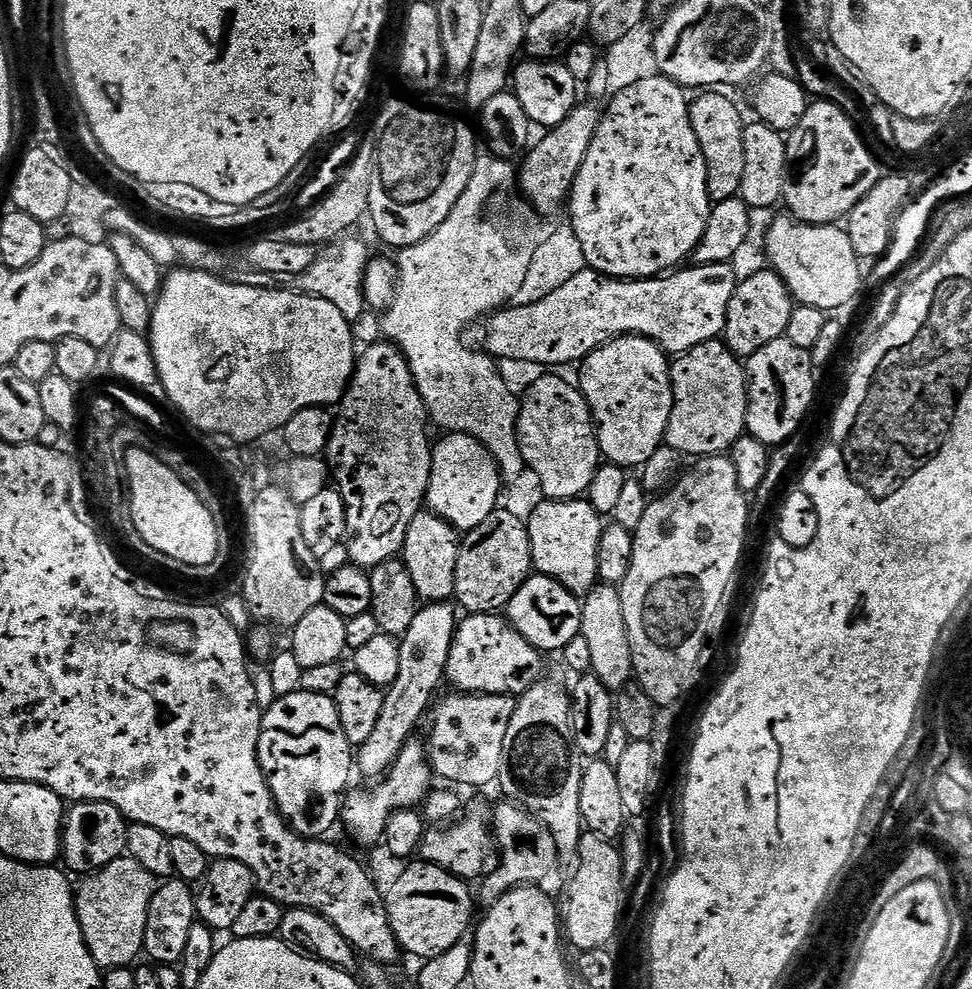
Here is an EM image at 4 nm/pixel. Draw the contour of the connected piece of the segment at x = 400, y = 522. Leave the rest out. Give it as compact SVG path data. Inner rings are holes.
M391 342L372 344L359 353L356 371L344 391L332 425L326 463L331 479L339 489L346 510L346 545L353 565L365 570L401 555L410 522L425 507L432 469L433 445L428 444L430 421L416 389L410 366L399 348Z

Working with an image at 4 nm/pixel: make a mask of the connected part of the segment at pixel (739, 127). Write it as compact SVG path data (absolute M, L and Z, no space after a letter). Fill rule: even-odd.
M701 91L697 95L700 97L690 104L690 122L694 126L694 138L698 138L698 146L702 146L702 154L706 158L706 186L713 204L739 197L746 167L746 153L742 147L746 119L740 113L739 106L720 92L723 91Z

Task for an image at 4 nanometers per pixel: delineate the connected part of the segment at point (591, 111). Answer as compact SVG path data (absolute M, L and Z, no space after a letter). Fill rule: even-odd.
M577 103L565 120L558 122L556 128L545 131L544 137L540 141L537 139L527 149L523 157L524 165L519 165L518 168L518 188L520 184L521 190L524 191L523 199L537 212L553 214L552 212L558 211L559 208L561 211L562 205L569 199L574 182L578 178L578 170L586 158L586 150L590 150L590 142L600 125L601 115L601 109L595 103Z

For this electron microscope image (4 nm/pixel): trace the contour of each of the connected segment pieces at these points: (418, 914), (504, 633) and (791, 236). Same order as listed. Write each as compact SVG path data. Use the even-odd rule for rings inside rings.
M417 859L416 864L408 862L403 865L404 873L392 884L392 889L387 889L386 903L388 906L388 917L390 926L394 930L396 940L400 943L401 949L412 956L420 956L421 961L432 960L438 954L446 954L450 946L465 939L473 927L472 900L474 904L474 892L470 889L469 881L456 876L453 872L447 872L433 864L427 864L422 859Z
M477 612L463 617L456 625L450 658L444 671L447 683L457 692L482 692L485 696L520 695L541 679L541 653L518 630L514 630L503 615Z
M783 214L768 228L764 248L772 259L771 271L776 272L790 290L796 304L814 306L818 310L832 314L835 308L844 308L860 292L860 267L862 261L856 255L847 231L836 224L802 224L791 215Z

